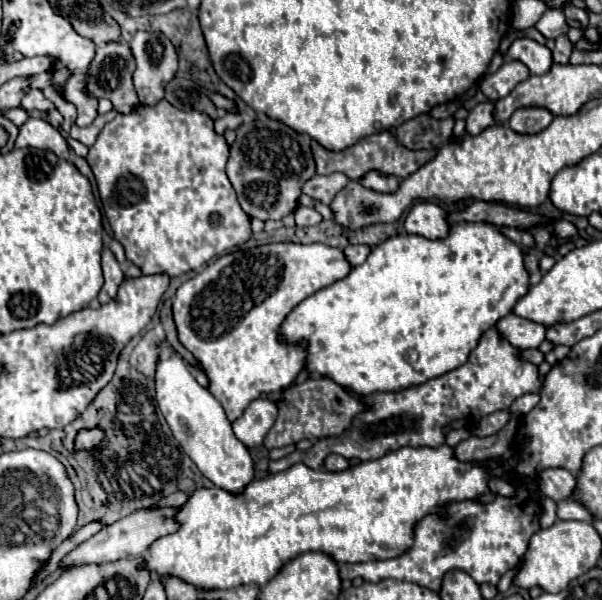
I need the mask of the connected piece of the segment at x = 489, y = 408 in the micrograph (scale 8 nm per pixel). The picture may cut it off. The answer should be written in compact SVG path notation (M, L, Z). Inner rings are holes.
M490 328L480 338L480 344L470 354L466 364L436 380L428 380L426 384L412 386L400 392L374 392L370 396L358 396L352 390L346 392L368 406L368 410L360 412L340 436L320 438L306 452L292 452L276 462L270 462L272 474L284 472L298 462L314 470L322 470L328 454L340 454L348 460L372 460L386 456L402 446L438 448L446 442L450 430L474 428L480 418L510 408L510 404L518 396L526 392L540 392L540 380L538 366L524 360L522 350L514 348L496 328Z

